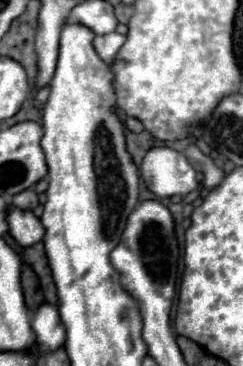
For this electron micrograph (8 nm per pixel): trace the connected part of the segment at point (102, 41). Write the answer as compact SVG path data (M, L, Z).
M106 33L106 35L96 35L94 37L94 49L96 53L108 63L112 65L118 49L122 47L122 43L126 41L124 35L118 35L118 33Z

